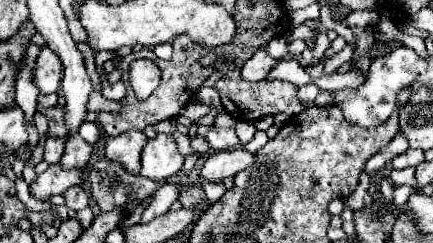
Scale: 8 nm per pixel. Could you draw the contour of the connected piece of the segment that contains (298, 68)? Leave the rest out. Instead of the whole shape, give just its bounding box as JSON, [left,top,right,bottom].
[265,59,311,87]

